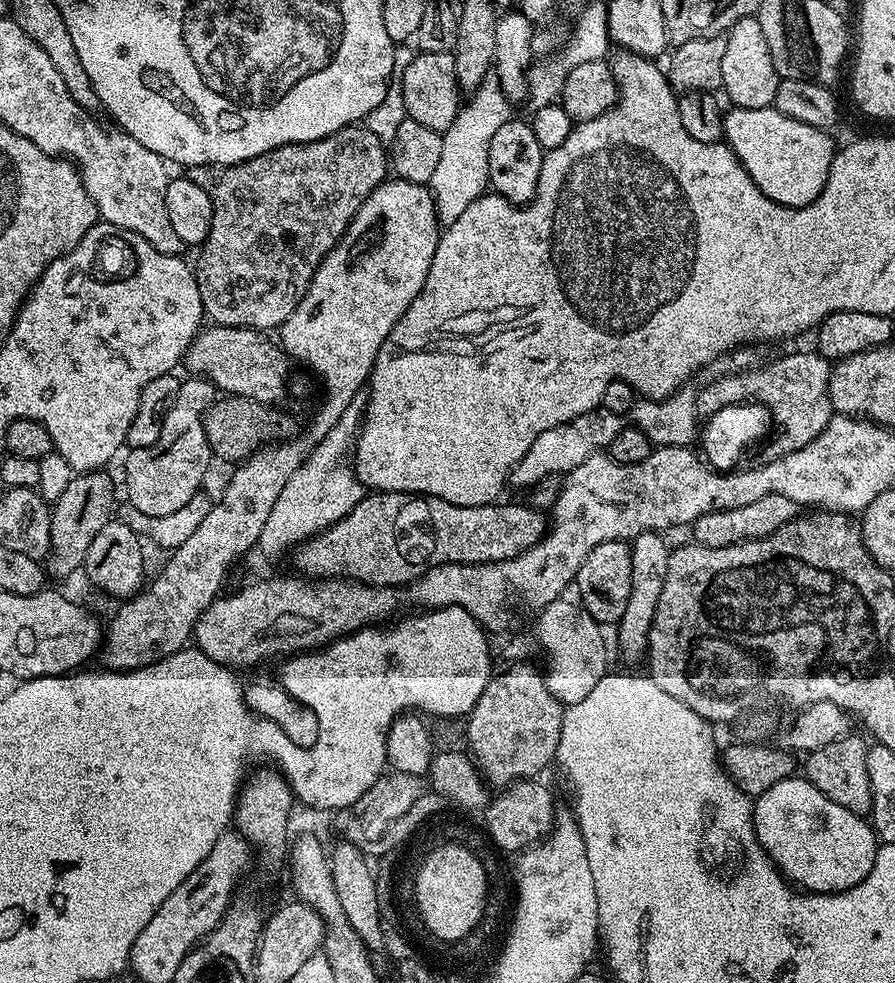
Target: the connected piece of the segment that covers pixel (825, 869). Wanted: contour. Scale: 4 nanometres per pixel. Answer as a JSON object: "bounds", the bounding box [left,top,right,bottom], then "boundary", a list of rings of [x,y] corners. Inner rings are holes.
{"bounds":[752,774,878,893],"boundary":[[[793,774],[755,797],[752,821],[768,857],[793,885],[809,893],[850,890],[861,884],[874,866],[878,837],[871,823],[846,806],[830,802],[822,790],[799,775]]]}

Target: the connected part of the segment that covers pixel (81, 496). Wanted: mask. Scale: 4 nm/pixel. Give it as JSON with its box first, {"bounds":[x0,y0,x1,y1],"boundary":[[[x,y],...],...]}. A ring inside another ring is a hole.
{"bounds":[46,470,113,577],"boundary":[[[97,470],[73,475],[70,486],[62,490],[62,498],[51,505],[52,546],[46,557],[46,572],[49,577],[79,573],[84,566],[86,550],[90,550],[90,542],[94,542],[98,530],[102,530],[102,526],[113,515],[112,480],[106,473],[107,471]]]}

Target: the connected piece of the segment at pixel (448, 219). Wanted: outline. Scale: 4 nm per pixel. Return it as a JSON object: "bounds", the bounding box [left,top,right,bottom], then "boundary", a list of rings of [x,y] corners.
{"bounds":[430,75,509,226],"boundary":[[[495,75],[485,76],[484,81],[476,87],[461,103],[460,113],[454,122],[442,133],[442,155],[434,178],[430,181],[430,191],[436,203],[436,217],[441,225],[447,226],[458,222],[462,210],[470,206],[478,197],[485,195],[488,183],[488,163],[490,162],[490,138],[509,118],[508,100],[505,89]]]}

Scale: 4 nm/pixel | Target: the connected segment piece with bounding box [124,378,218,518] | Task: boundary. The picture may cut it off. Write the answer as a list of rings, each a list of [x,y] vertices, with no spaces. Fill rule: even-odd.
[[[203,378],[185,379],[180,386],[178,398],[174,398],[174,406],[166,414],[162,422],[162,434],[158,434],[158,442],[154,446],[131,449],[124,460],[124,492],[128,495],[128,504],[141,517],[165,516],[174,514],[174,510],[182,510],[190,498],[201,491],[200,483],[208,472],[208,463],[214,460],[210,445],[207,444],[206,432],[203,430],[203,416],[208,407],[217,399],[217,389],[209,380]]]

